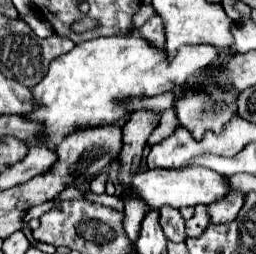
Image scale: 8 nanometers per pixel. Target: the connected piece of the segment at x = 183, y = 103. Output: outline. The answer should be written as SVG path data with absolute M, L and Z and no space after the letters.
M210 85L201 91L187 91L176 101L176 115L182 127L186 127L196 139L204 131L220 133L222 127L236 115L236 91L220 91Z

